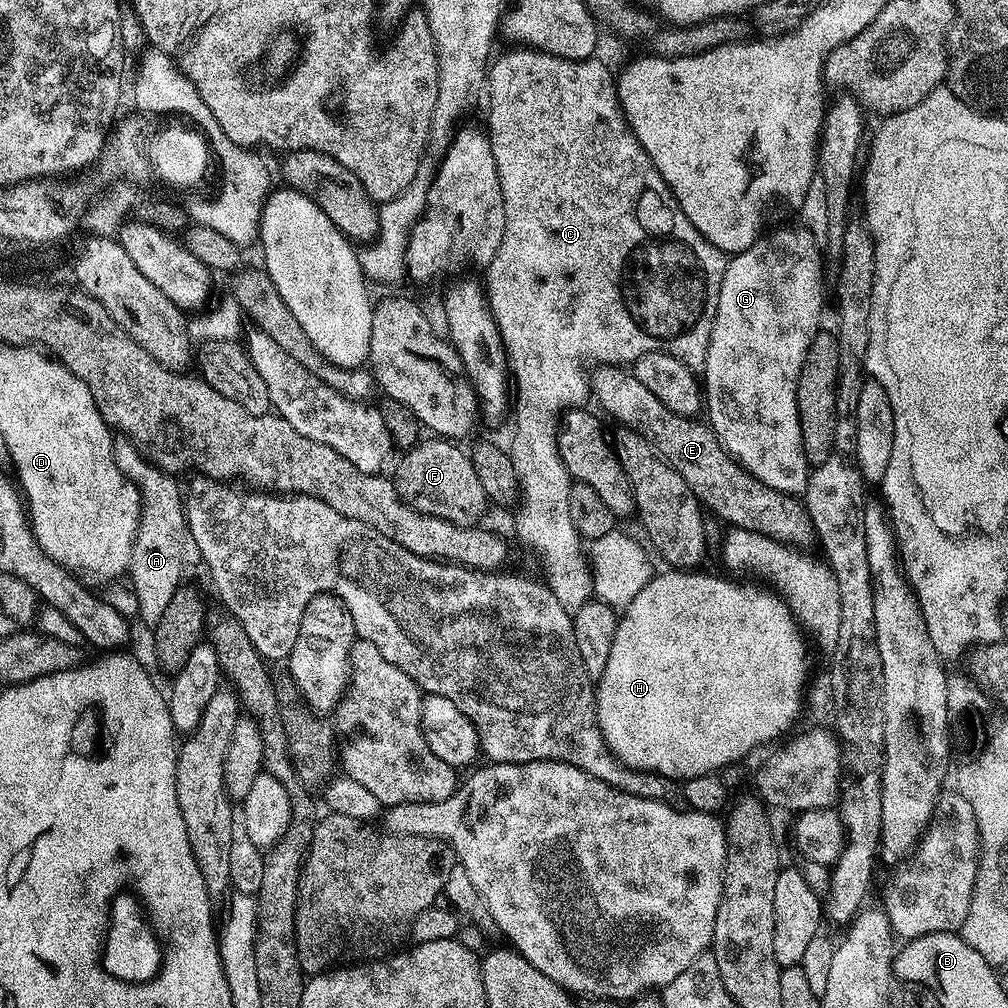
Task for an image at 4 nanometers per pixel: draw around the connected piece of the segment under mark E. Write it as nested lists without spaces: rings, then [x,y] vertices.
[[[596,366],[590,372],[590,392],[606,411],[610,412],[616,419],[620,420],[625,427],[631,428],[650,442],[654,451],[667,462],[671,468],[678,470],[690,486],[690,490],[700,500],[701,505],[709,513],[713,512],[720,520],[725,520],[725,525],[750,530],[758,534],[766,534],[776,540],[787,541],[792,544],[800,544],[802,540],[809,540],[813,537],[812,523],[808,517],[808,511],[805,510],[803,503],[795,496],[787,496],[784,492],[774,490],[766,486],[758,478],[754,478],[738,461],[728,455],[728,451],[718,442],[718,438],[712,433],[711,427],[707,423],[701,422],[696,418],[689,418],[682,414],[674,414],[638,378],[628,370],[620,366]]]

